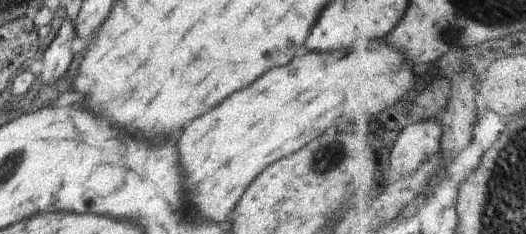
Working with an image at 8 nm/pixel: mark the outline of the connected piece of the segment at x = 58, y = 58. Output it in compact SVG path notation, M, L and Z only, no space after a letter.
M68 18L62 23L59 32L44 51L41 62L38 64L37 71L40 82L44 86L56 84L72 64L72 42L77 37L74 22L70 23Z

